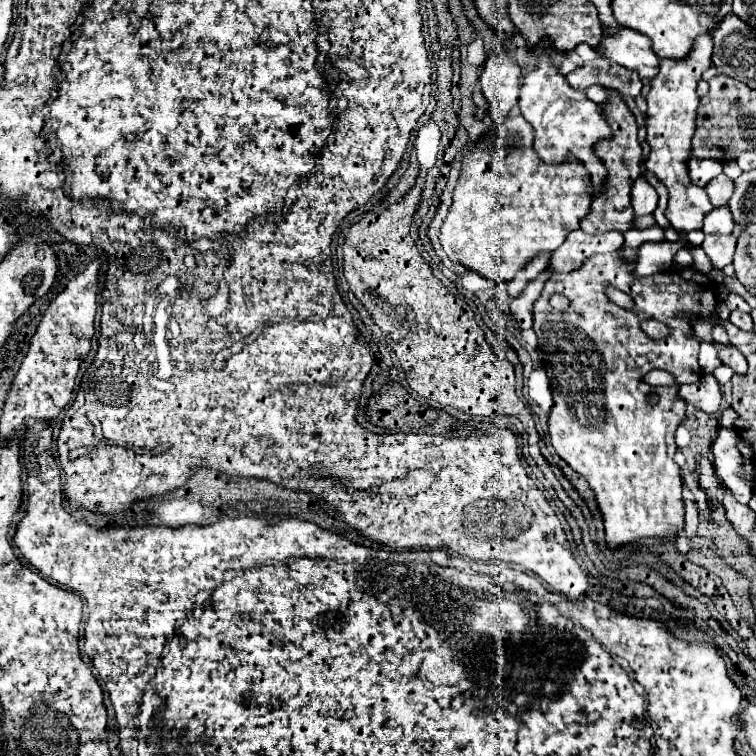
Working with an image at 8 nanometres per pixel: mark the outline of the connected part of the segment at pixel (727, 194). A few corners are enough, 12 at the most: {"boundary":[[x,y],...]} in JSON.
{"boundary":[[718,175],[706,187],[714,207],[724,207],[734,181]]}

